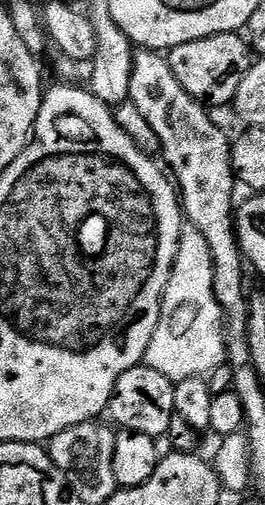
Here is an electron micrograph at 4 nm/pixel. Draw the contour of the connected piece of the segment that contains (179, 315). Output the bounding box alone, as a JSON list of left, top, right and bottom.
[146,228,228,384]

